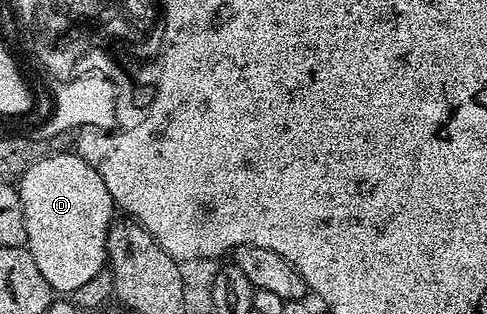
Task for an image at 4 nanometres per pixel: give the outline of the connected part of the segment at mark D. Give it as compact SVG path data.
M77 153L63 155L46 155L36 165L32 165L24 172L17 184L20 201L24 205L24 221L26 222L26 245L32 253L32 261L48 281L48 285L56 293L73 293L80 289L96 273L100 273L107 266L106 238L108 229L116 215L114 199L108 193L108 185L100 181L100 173L88 165Z

